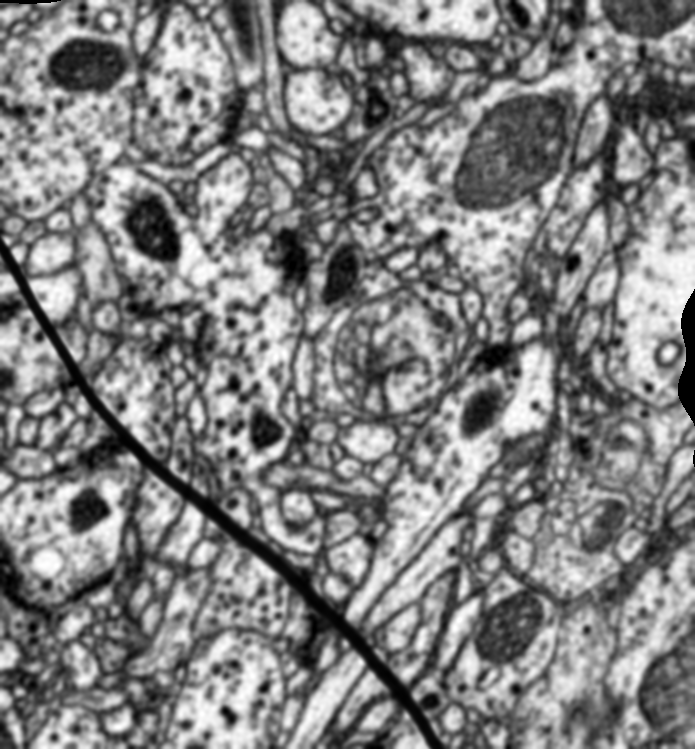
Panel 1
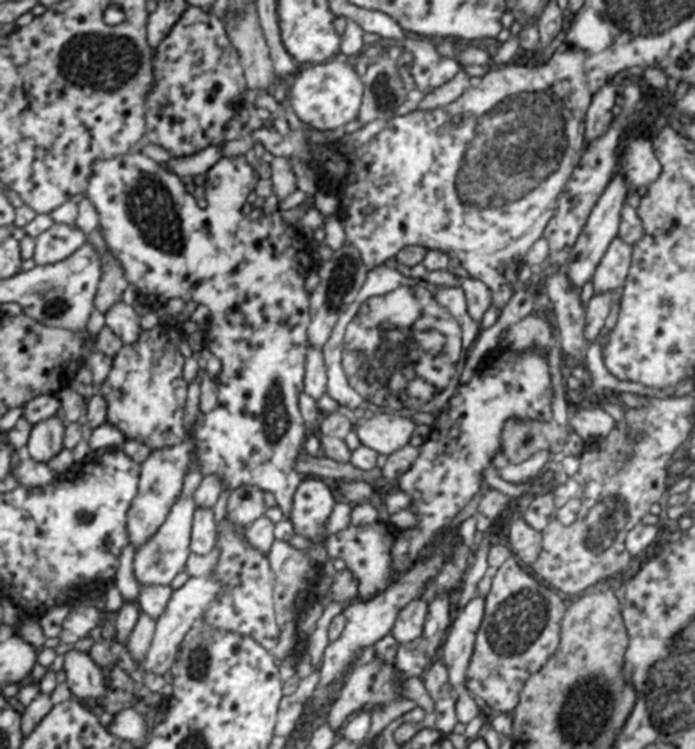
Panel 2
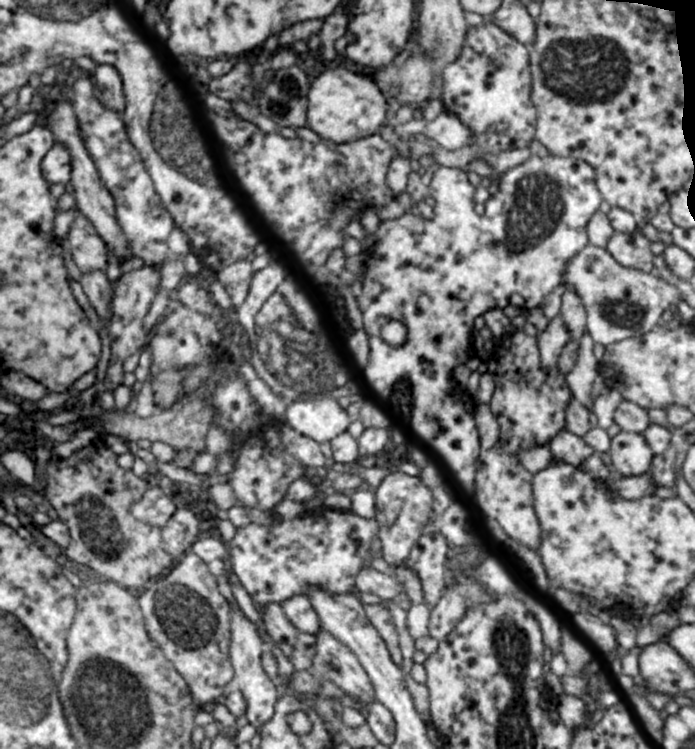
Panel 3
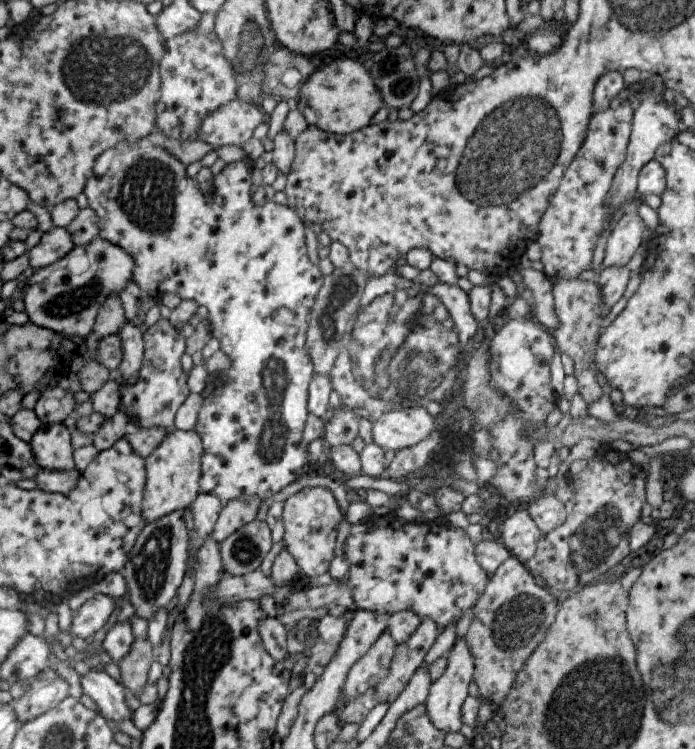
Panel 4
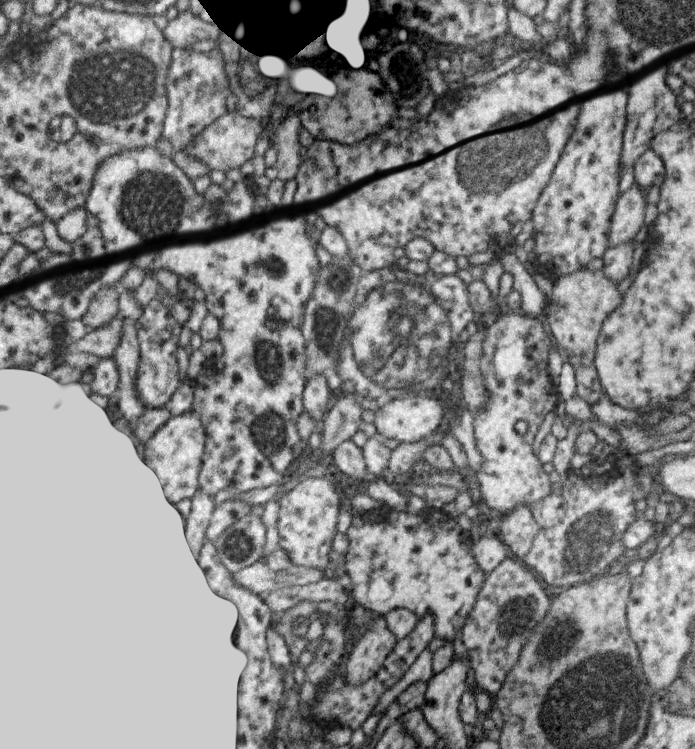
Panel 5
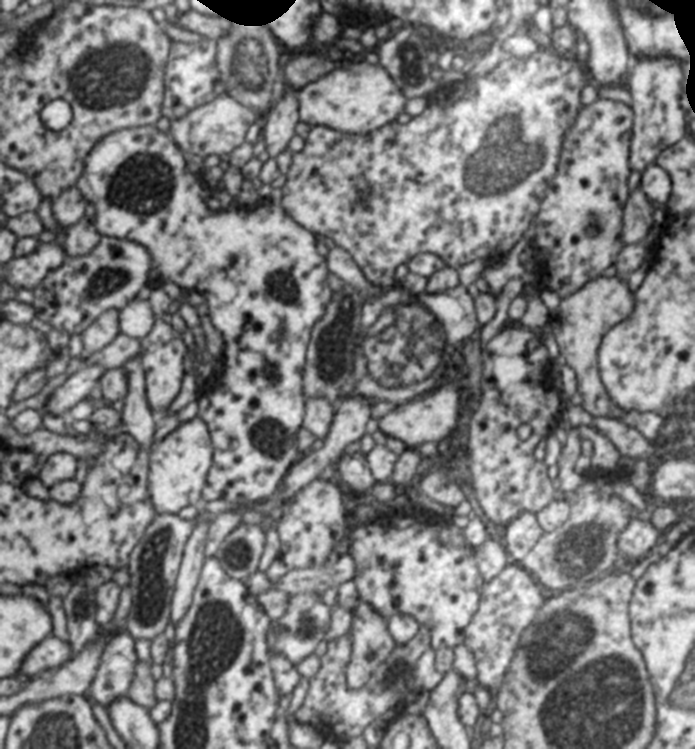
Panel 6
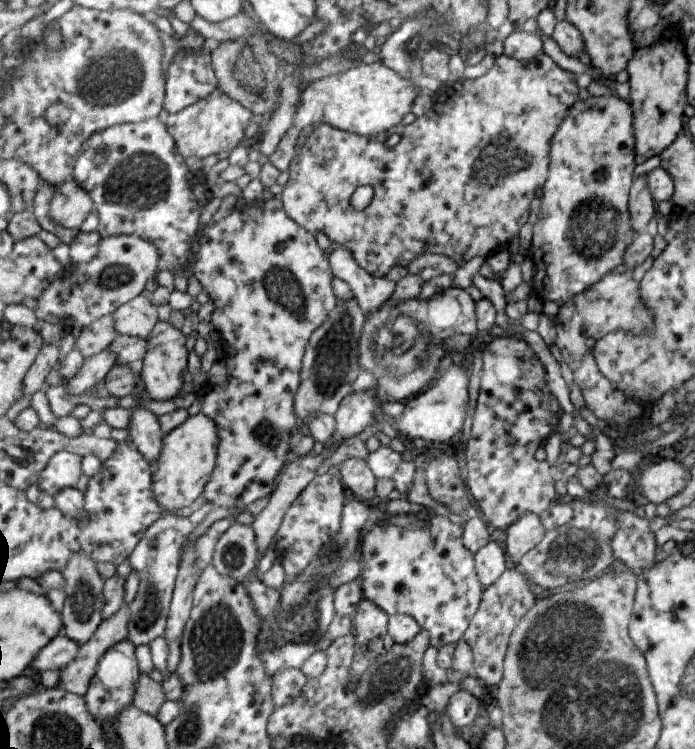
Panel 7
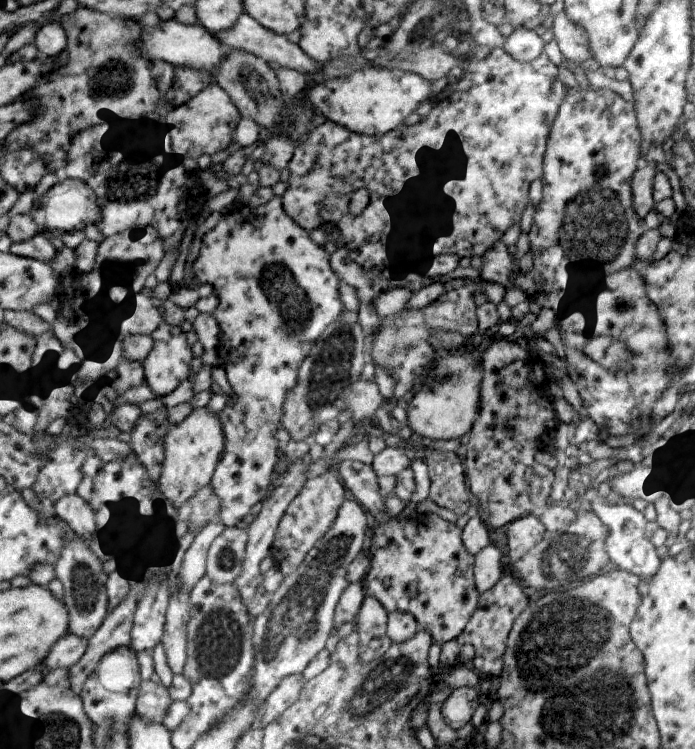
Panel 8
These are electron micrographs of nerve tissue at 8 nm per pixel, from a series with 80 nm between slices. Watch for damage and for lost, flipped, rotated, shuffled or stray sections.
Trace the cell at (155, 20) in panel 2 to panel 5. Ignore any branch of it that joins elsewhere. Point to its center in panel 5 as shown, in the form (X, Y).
(186, 29)

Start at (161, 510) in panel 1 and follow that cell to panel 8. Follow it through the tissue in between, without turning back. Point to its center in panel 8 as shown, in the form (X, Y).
(191, 449)

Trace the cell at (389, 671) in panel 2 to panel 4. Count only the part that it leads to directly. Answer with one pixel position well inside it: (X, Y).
(365, 673)

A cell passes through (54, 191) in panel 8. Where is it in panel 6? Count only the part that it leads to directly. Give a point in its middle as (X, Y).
(70, 206)

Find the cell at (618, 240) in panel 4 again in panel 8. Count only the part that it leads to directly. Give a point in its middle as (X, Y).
(642, 201)

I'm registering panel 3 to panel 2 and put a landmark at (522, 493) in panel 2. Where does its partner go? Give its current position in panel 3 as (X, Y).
(180, 488)

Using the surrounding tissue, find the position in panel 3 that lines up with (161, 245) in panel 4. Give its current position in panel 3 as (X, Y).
(523, 252)

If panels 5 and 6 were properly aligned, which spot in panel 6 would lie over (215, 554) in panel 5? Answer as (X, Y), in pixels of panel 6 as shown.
(217, 561)

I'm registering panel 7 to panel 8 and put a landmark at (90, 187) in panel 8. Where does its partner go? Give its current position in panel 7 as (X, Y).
(90, 187)

